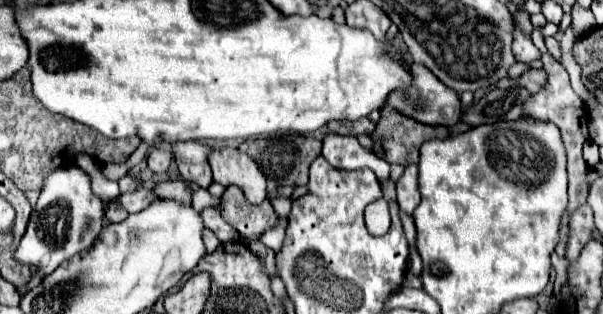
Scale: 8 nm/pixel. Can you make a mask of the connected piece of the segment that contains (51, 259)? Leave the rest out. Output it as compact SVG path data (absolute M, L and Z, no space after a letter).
M60 166L46 176L40 198L30 216L26 234L16 250L20 262L28 262L44 274L54 272L64 260L92 246L102 228L102 202L92 192L92 178L78 166Z

